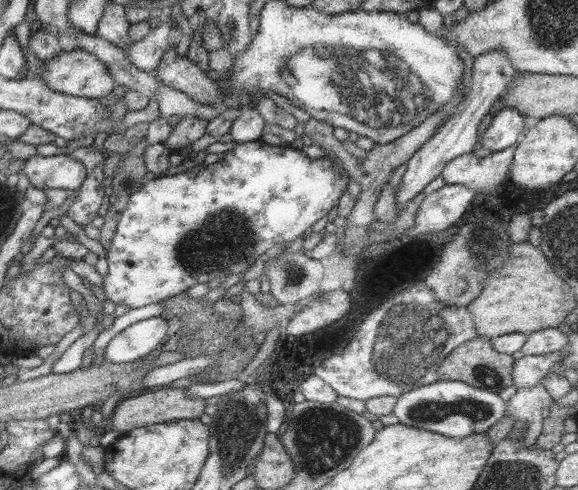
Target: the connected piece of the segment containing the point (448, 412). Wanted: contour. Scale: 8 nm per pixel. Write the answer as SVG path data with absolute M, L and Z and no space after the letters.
M438 379L435 383L411 389L400 395L392 414L401 425L433 431L447 438L464 439L474 434L487 433L506 415L507 404L498 392L490 388L480 388L453 379Z

